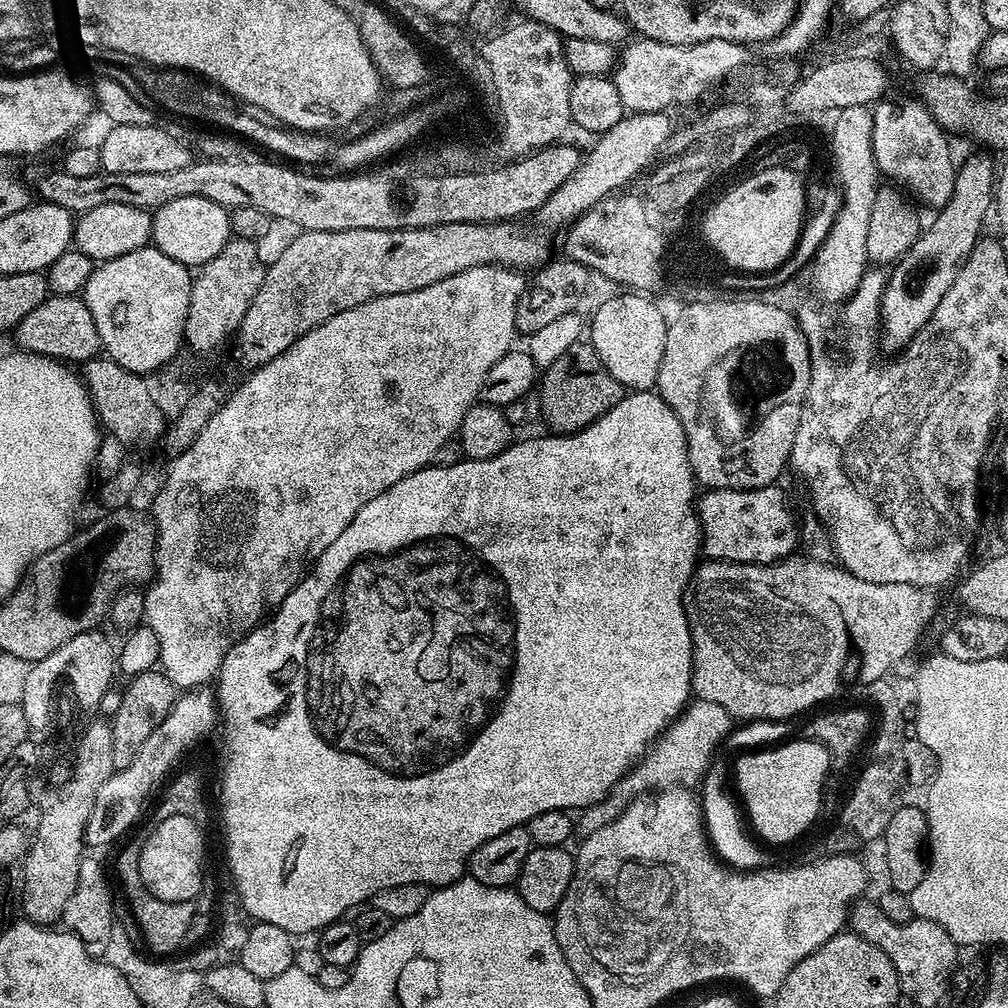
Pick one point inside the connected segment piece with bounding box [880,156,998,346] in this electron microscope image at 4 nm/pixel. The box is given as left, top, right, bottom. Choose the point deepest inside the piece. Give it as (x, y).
(920, 278)

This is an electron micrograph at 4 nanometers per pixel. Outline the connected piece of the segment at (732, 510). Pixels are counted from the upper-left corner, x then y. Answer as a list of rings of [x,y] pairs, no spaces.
[[[768,484],[765,488],[750,488],[741,490],[738,488],[714,488],[705,491],[698,500],[698,515],[700,518],[700,531],[702,533],[702,552],[708,560],[729,560],[735,564],[775,564],[778,560],[787,560],[798,548],[798,520],[792,517],[788,504],[784,501],[784,492],[776,484]]]

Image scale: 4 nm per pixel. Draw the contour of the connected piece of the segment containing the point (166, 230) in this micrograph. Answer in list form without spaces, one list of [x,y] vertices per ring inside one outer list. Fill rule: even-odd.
[[[174,198],[174,202],[166,202],[166,206],[152,213],[151,243],[166,258],[174,258],[189,266],[199,266],[210,262],[219,254],[228,241],[233,239],[232,218],[229,209],[218,202],[210,202],[210,198]]]

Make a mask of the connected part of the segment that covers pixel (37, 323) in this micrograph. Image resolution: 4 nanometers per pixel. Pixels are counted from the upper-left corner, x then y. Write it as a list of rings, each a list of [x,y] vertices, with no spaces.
[[[79,295],[54,296],[42,302],[42,306],[26,314],[22,322],[14,329],[15,347],[21,352],[31,352],[33,356],[51,356],[61,362],[88,361],[99,357],[102,345],[98,338],[98,326],[94,326],[94,317],[84,305]]]

